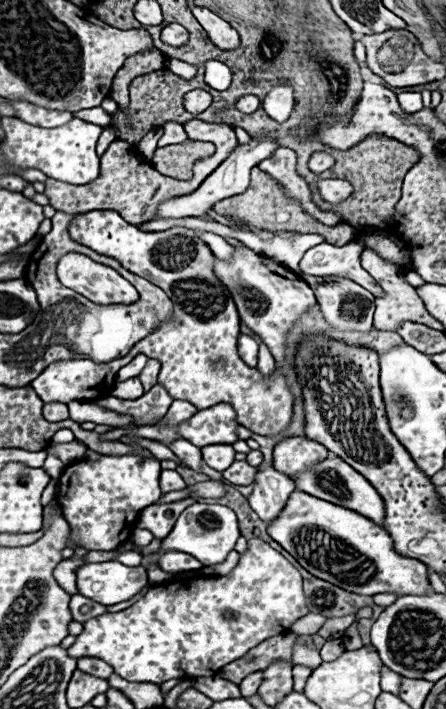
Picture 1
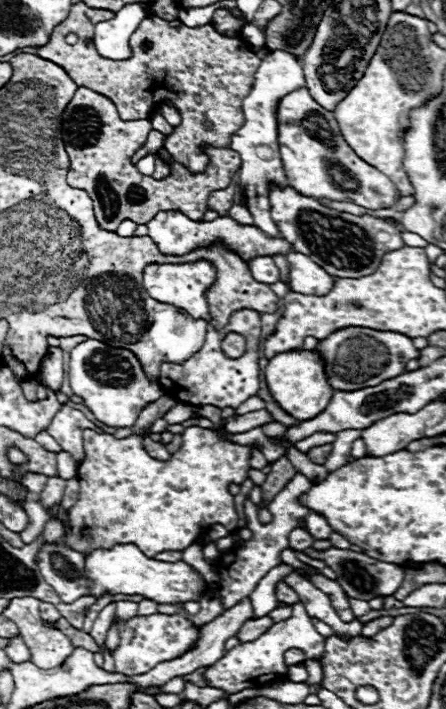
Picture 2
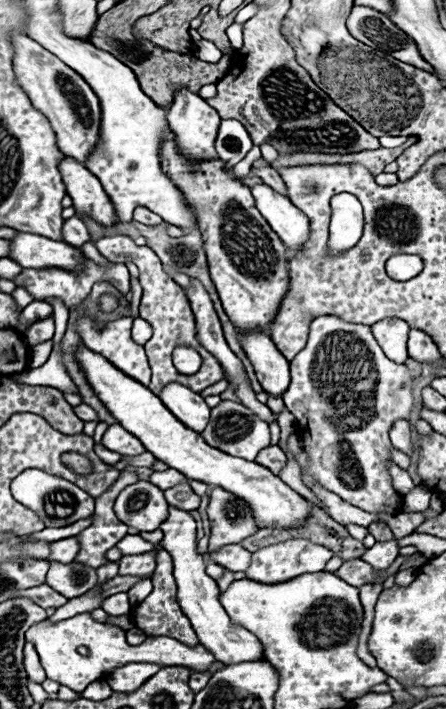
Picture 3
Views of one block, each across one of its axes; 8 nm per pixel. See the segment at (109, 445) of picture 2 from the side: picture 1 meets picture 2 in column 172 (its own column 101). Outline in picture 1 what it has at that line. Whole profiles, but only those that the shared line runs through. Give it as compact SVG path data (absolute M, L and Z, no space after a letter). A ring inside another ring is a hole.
M102 454L98 460L82 460L70 464L60 476L60 490L58 490L58 504L62 506L64 518L68 520L70 528L74 530L76 544L86 550L114 550L118 544L130 538L134 530L134 522L144 506L154 504L162 492L158 486L160 476L160 462L154 458L142 458L138 454L124 454L124 456L106 456Z

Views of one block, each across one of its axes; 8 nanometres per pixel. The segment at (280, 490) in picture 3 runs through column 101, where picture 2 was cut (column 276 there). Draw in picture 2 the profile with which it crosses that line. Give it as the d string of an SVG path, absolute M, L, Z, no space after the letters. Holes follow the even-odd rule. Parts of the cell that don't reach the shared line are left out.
M292 350L278 354L268 360L268 366L264 370L268 388L274 396L274 400L294 418L298 420L308 420L320 414L324 406L328 406L334 390L326 378L324 372L324 360L316 350Z

